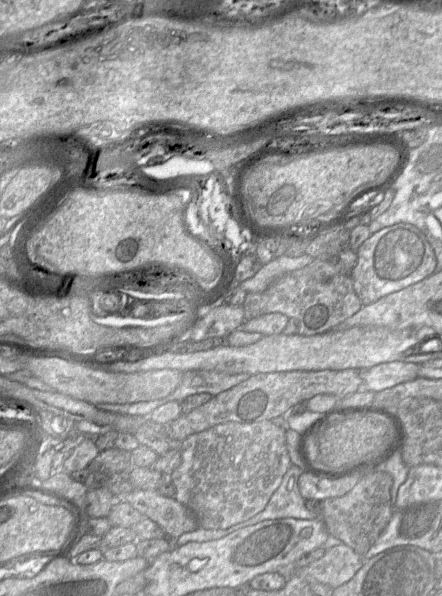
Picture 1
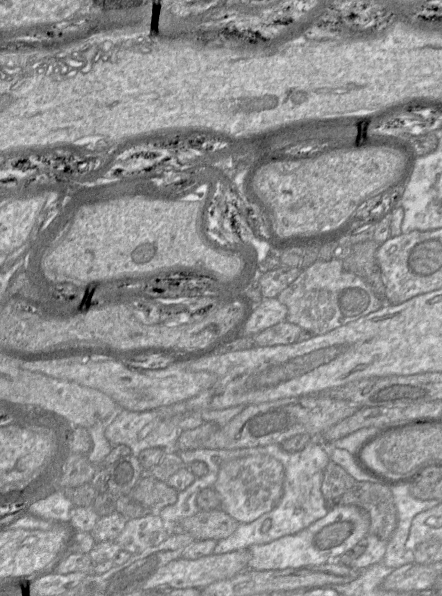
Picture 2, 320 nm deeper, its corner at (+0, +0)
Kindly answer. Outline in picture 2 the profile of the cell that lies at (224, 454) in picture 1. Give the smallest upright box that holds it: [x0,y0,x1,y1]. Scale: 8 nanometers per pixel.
[213,454,284,523]

